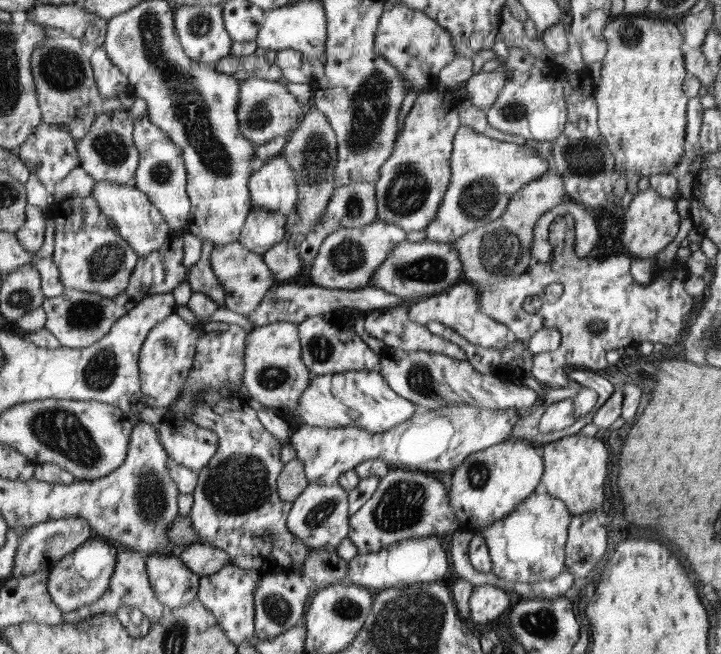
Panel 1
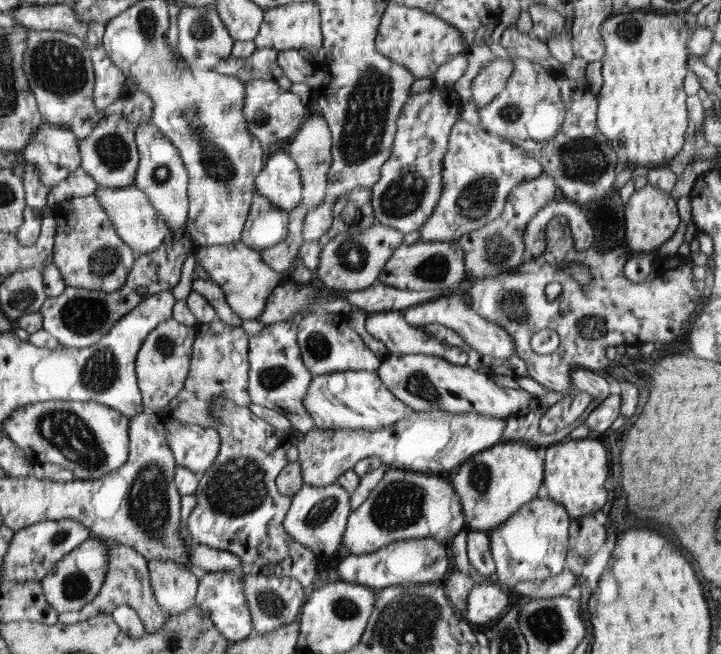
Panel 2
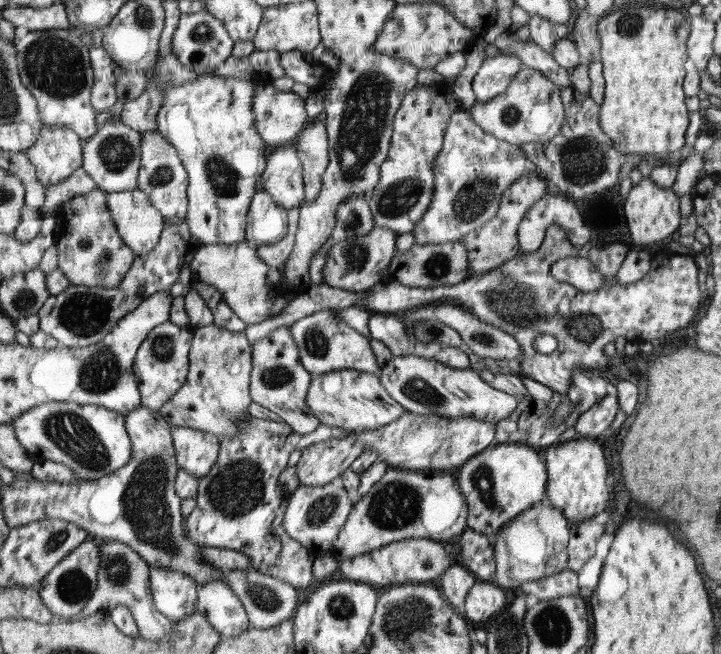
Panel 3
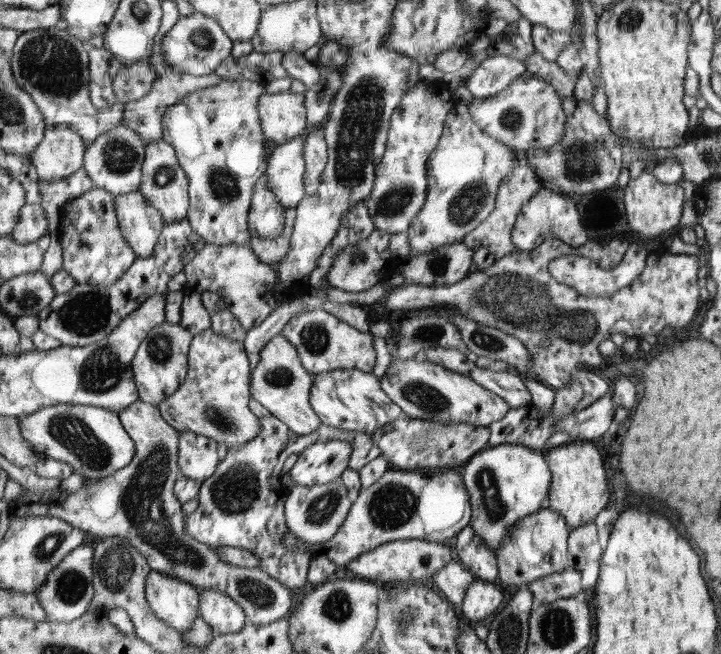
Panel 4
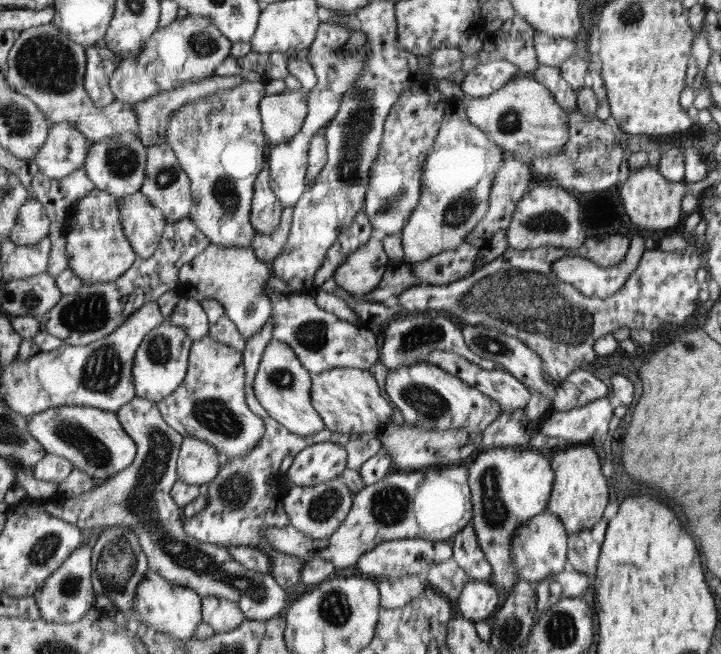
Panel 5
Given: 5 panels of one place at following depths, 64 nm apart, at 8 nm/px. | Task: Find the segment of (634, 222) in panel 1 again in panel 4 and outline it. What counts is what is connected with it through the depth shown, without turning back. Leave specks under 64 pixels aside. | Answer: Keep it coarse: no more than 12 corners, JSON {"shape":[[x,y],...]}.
{"shape":[[653,172],[624,188],[640,242],[670,234],[701,184],[662,184]]}

